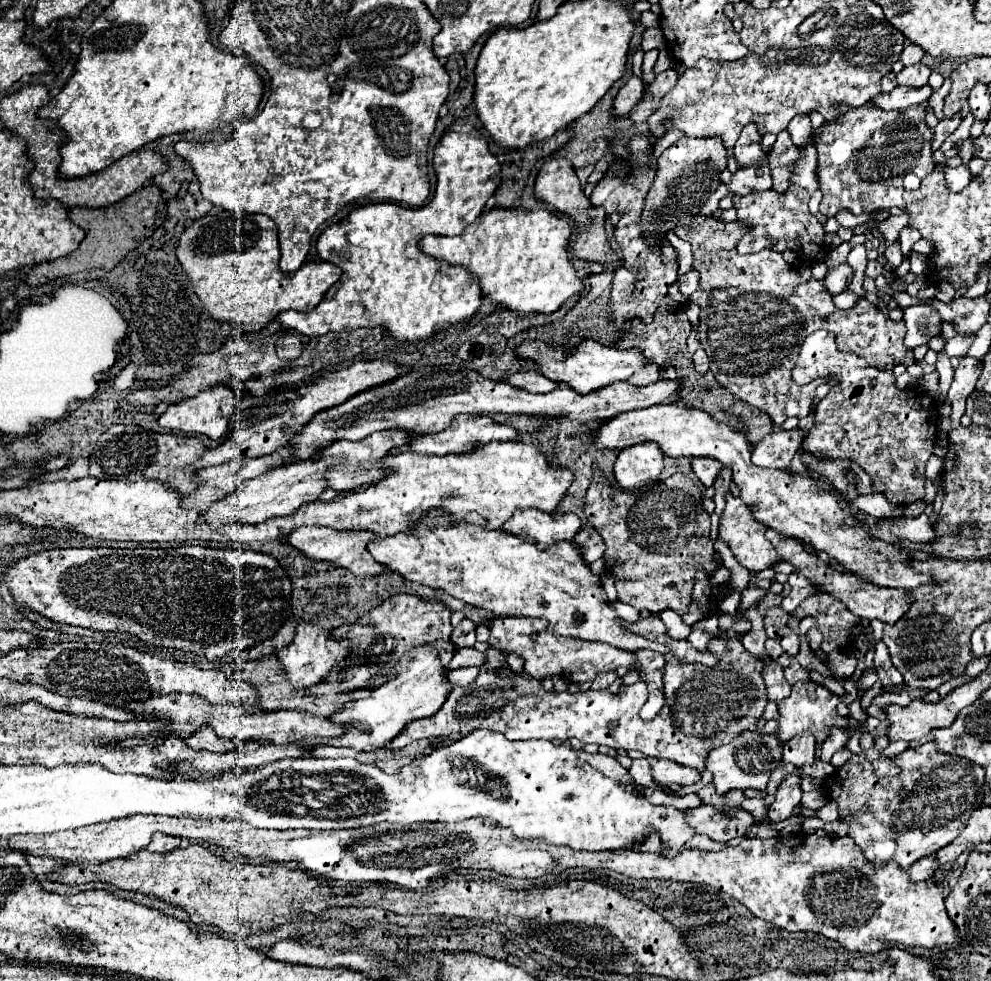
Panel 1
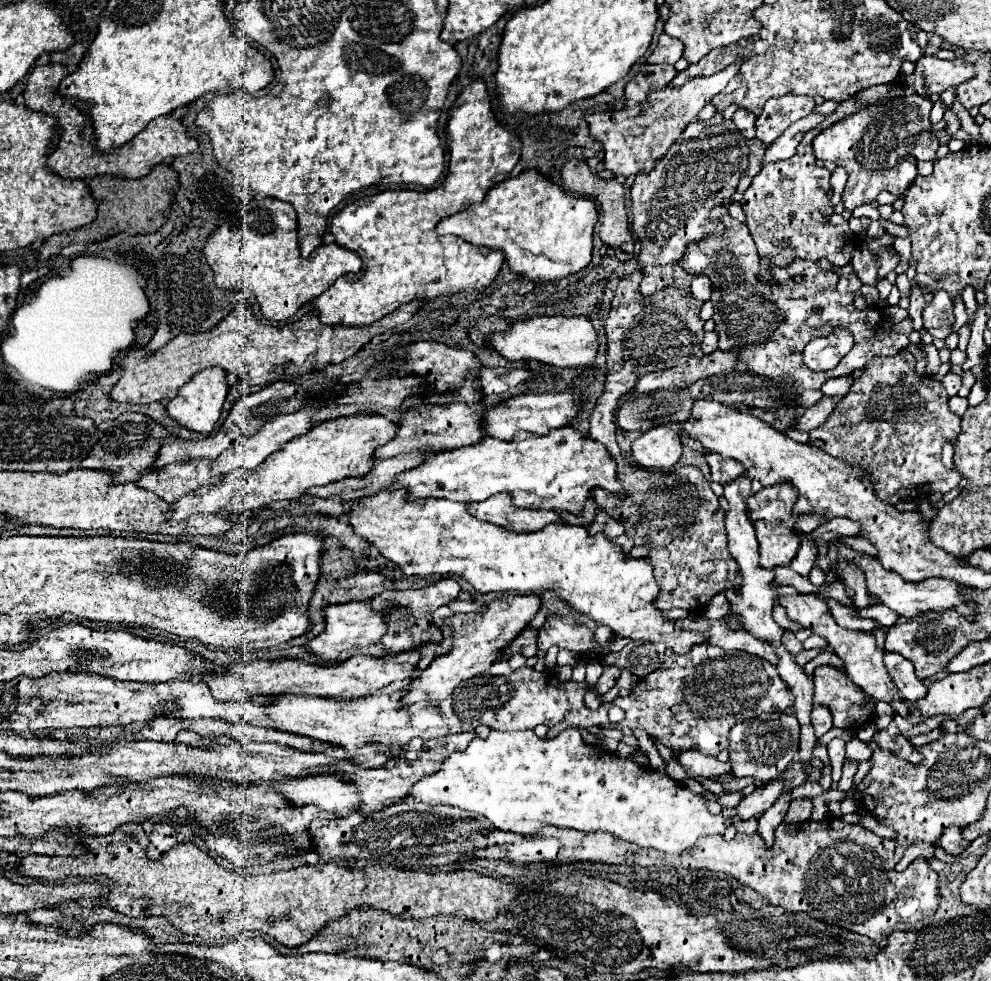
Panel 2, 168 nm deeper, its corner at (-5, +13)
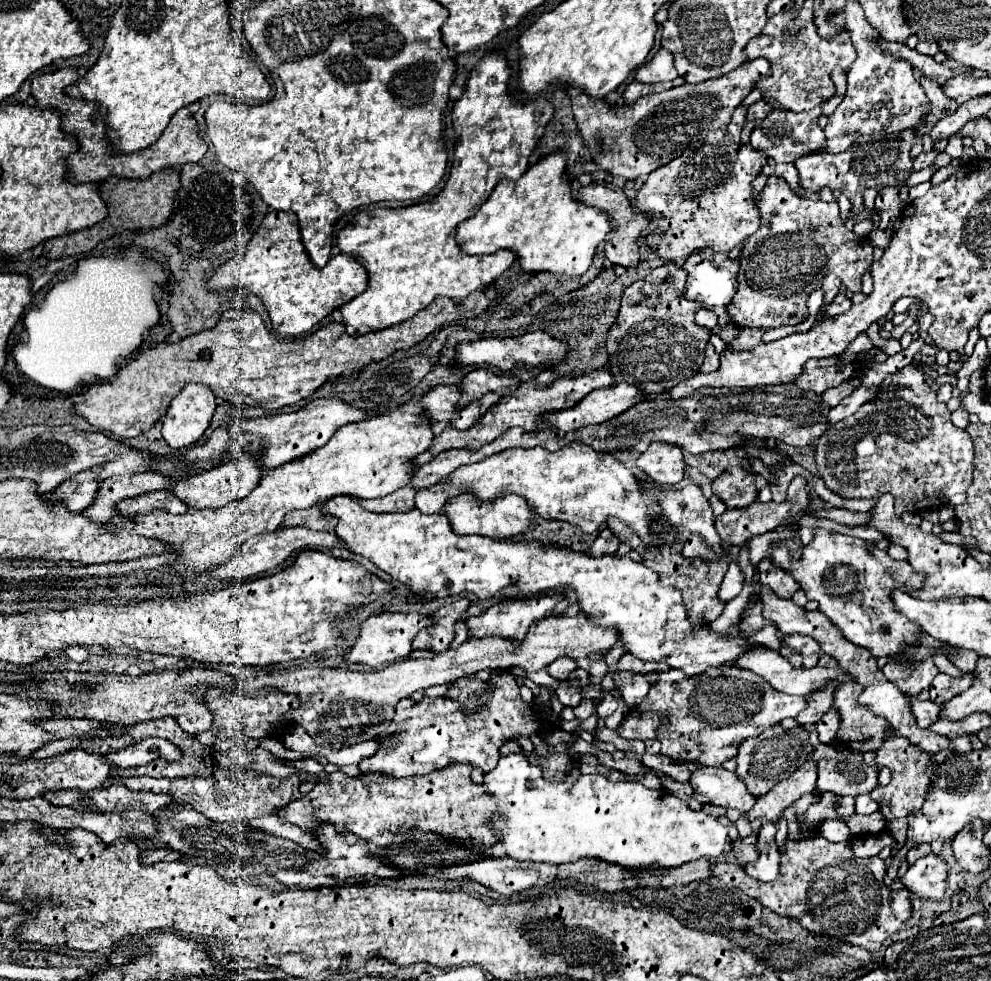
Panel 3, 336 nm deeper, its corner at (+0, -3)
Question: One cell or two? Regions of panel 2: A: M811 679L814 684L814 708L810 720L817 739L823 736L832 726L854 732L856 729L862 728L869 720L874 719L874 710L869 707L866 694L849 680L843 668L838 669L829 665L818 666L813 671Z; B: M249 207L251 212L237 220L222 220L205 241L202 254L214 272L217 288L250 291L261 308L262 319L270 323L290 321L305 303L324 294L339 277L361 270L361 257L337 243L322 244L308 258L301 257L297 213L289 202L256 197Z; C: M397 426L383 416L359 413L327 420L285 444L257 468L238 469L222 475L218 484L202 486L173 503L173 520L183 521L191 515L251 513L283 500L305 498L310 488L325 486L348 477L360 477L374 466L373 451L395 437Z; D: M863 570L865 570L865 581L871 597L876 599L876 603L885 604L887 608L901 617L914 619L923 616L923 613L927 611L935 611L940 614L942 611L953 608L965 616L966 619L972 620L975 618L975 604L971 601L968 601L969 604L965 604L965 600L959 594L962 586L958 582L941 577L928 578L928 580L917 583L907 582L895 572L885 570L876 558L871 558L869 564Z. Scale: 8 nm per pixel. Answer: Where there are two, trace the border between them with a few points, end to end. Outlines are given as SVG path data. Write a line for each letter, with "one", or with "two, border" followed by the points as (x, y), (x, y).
A: two, border (814, 707), (823, 705), (830, 713), (833, 725)
B: one
C: one
D: one

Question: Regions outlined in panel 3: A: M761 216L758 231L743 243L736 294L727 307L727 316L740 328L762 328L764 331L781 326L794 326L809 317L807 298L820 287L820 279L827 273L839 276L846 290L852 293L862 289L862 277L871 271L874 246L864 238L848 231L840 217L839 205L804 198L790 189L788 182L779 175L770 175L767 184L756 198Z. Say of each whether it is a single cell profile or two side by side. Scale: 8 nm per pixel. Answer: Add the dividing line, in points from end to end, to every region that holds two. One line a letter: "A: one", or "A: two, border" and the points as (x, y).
A: one

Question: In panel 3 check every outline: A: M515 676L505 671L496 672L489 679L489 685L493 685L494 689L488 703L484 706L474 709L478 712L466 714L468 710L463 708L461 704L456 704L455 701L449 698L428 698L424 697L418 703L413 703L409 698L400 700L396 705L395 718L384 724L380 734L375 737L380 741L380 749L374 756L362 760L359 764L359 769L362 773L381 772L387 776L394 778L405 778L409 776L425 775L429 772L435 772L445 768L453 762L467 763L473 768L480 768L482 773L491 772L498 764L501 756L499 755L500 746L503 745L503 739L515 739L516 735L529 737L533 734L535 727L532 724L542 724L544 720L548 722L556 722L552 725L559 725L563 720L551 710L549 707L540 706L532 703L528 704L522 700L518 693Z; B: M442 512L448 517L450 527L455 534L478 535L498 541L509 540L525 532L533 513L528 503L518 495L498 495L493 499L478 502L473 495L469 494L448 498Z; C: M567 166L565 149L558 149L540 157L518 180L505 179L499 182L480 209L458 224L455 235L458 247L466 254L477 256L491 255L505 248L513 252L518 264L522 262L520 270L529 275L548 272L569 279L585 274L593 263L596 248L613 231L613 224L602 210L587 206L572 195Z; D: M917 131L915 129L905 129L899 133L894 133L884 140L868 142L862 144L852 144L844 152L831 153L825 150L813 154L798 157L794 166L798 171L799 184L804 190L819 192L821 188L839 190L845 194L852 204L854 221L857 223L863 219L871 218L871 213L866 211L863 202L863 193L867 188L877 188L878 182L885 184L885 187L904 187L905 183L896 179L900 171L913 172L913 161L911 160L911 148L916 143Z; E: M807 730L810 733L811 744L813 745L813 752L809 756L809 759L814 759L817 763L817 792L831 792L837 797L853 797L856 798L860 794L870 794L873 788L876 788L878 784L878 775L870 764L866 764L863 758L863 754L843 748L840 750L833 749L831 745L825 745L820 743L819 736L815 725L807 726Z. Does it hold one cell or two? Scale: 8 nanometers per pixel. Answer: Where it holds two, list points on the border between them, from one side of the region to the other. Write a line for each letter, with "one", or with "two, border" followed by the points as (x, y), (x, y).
A: one
B: one
C: one
D: one
E: one

